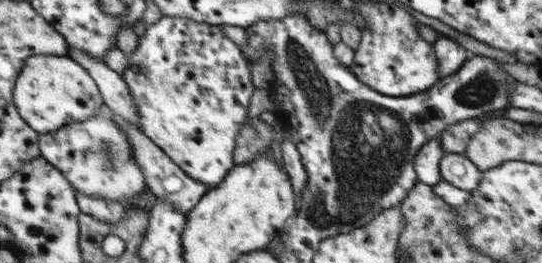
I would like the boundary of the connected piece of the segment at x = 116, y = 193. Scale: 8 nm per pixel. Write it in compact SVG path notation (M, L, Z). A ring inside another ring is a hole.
M96 115L82 122L72 122L54 133L39 137L41 156L60 168L75 190L100 198L118 200L124 207L132 207L134 197L148 186L146 175L138 163L128 135L112 117Z

